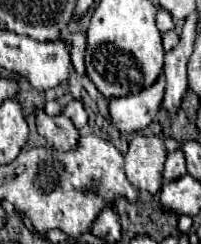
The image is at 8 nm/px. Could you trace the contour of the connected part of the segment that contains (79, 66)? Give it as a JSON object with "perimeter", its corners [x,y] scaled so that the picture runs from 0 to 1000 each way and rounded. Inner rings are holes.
{"perimeter":[[[403,131],[363,139],[343,156],[343,180],[353,180],[353,246],[363,246],[363,279],[383,303],[423,303],[423,262],[413,262],[413,230],[423,230],[423,148]]]}

